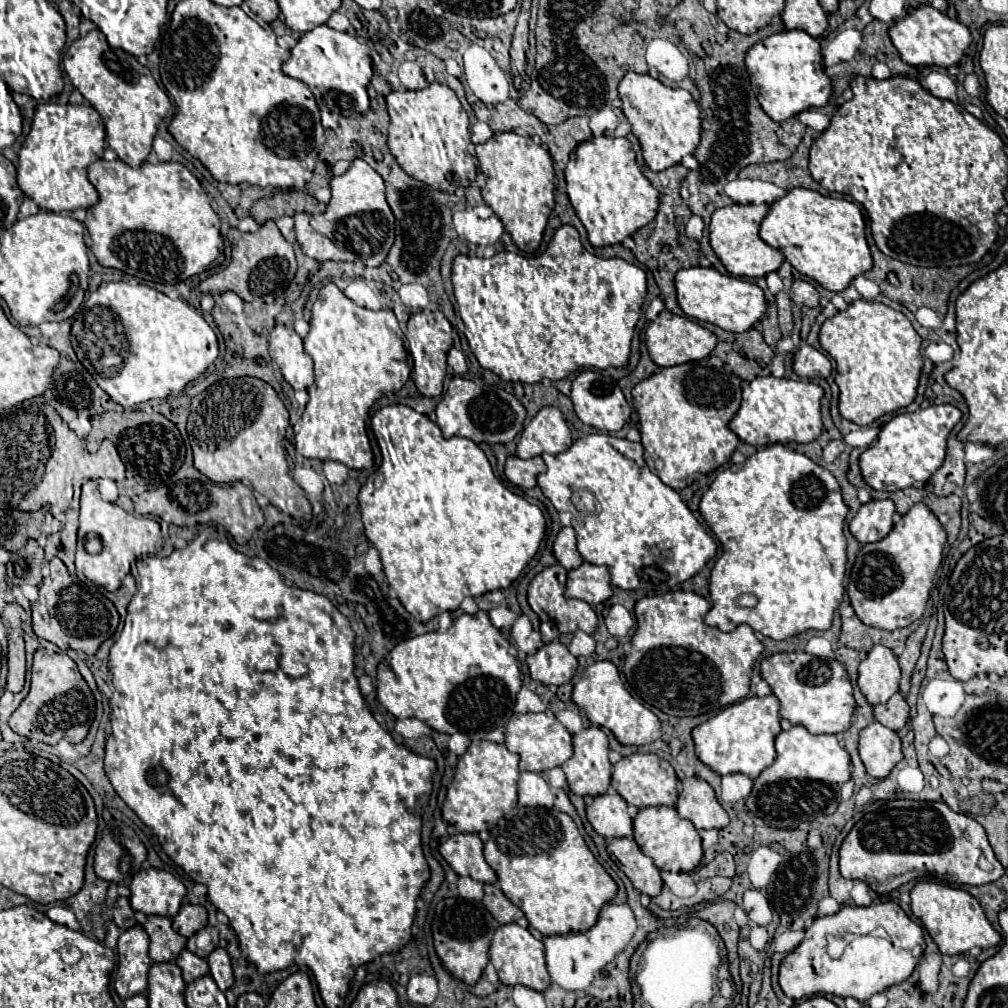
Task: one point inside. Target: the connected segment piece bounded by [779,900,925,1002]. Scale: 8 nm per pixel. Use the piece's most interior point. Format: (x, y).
(807, 970)

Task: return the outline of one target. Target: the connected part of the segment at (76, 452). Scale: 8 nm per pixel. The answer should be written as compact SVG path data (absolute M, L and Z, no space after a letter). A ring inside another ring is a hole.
M45 406L43 412L45 412L51 428L55 432L55 448L53 448L53 454L51 454L51 458L47 462L47 472L43 476L43 482L37 486L37 490L39 490L41 498L43 498L43 502L51 504L51 512L53 514L65 512L69 508L71 498L73 498L73 478L75 480L77 478L91 478L89 472L91 472L91 466L93 466L93 458L95 458L95 464L97 464L93 478L95 476L105 476L105 478L113 478L115 482L123 482L125 480L125 472L121 468L117 468L117 464L121 464L121 458L117 456L117 450L115 450L115 446L109 440L105 440L95 454L89 454L87 448L85 448L85 440L81 440L81 438L75 436L75 432L59 418L59 414L55 412L53 406ZM107 456L111 456L111 458L107 458ZM99 460L103 460L103 462L99 462ZM105 466L113 466L113 468L105 468Z

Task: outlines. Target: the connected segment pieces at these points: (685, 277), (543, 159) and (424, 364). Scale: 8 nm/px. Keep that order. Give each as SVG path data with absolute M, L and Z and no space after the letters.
M693 266L679 270L679 274L675 276L675 288L677 288L677 302L689 318L711 322L729 332L749 330L753 324L761 320L761 316L767 310L763 290L757 284L751 284L735 276L725 276L715 268Z
M495 132L487 142L475 146L475 156L487 180L481 190L483 200L501 218L513 242L527 254L535 252L541 244L547 218L555 206L555 170L549 150L515 132Z
M421 310L411 314L404 335L404 345L413 358L415 386L423 396L439 396L443 392L443 378L447 368L447 350L452 347L453 327L441 310Z

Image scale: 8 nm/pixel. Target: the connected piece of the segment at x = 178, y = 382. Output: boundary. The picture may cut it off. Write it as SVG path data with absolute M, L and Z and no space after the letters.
M107 282L101 284L83 302L71 328L71 344L79 362L97 380L97 384L121 406L135 406L153 398L167 398L179 394L191 380L201 376L209 364L219 356L217 336L205 322L201 312L189 302L177 298L171 300L159 290L143 284Z

